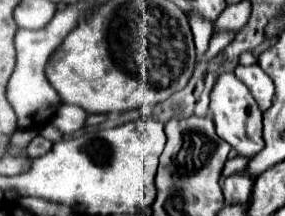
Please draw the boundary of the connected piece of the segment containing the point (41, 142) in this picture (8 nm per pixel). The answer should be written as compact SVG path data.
M35 135L35 137L31 139L31 143L27 145L27 155L29 155L31 159L35 159L35 157L41 157L41 155L49 153L51 147L53 147L53 143L51 143L49 139L45 139L45 137L41 137L41 135Z

